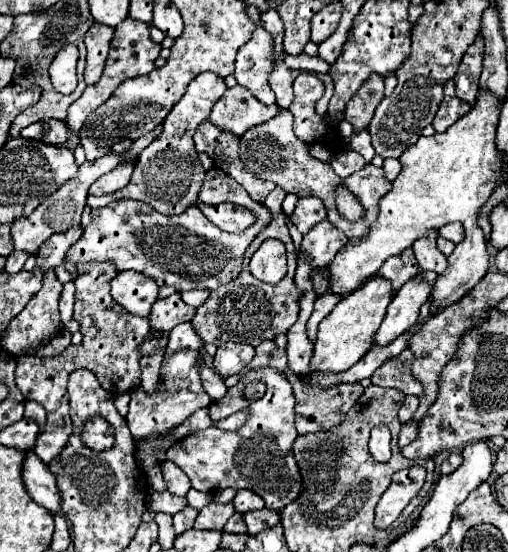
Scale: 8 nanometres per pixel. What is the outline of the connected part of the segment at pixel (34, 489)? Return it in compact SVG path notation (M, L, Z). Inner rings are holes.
M26 453L26 461L24 461L24 469L22 469L22 477L24 477L24 485L28 489L28 493L32 495L32 499L46 507L50 513L58 513L60 511L60 491L56 485L56 477L48 471L48 465L44 465L40 459L36 459L34 453Z

